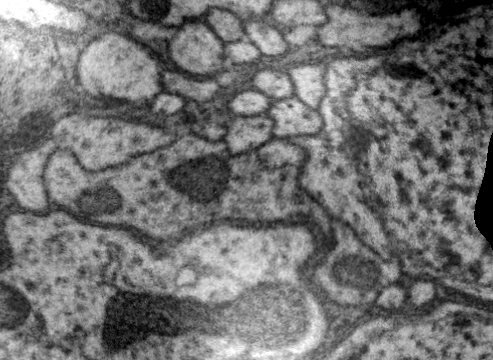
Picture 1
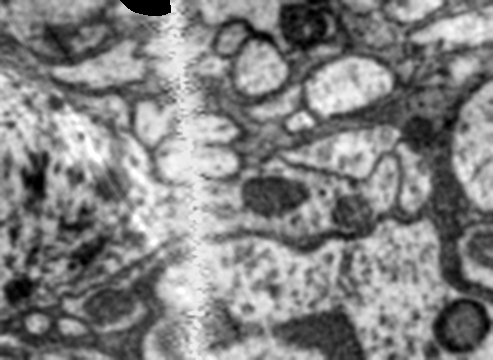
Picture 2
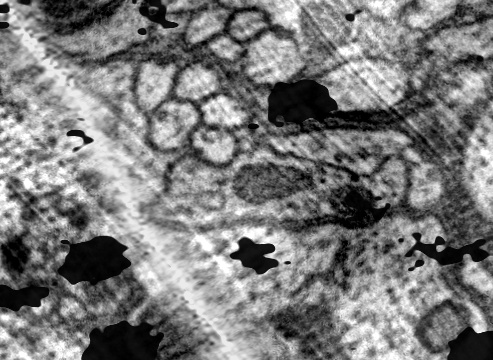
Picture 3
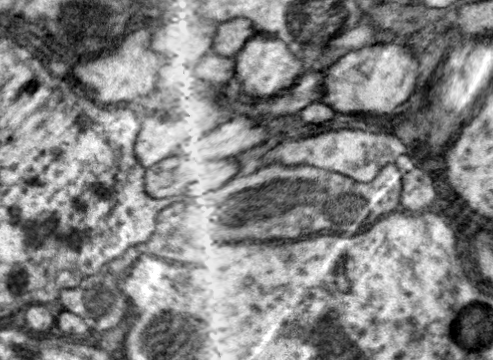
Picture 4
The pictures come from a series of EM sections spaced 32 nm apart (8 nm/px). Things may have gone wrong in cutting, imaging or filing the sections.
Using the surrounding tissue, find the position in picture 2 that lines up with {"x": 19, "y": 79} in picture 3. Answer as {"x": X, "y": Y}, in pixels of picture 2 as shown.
{"x": 3, "y": 92}

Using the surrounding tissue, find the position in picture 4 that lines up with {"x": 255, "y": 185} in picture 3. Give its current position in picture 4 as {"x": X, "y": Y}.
{"x": 241, "y": 209}

